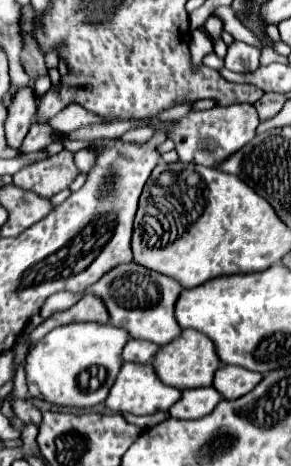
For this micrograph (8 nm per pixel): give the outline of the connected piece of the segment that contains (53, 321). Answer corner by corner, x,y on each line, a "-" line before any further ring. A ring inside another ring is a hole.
84,295
74,307
54,313
52,317
44,319
32,333
30,341
36,343
36,339
42,339
44,333
52,331
58,325
68,325
68,323
86,323
86,321
96,321
96,323
108,323
108,313
104,311
104,303
96,299
94,295

